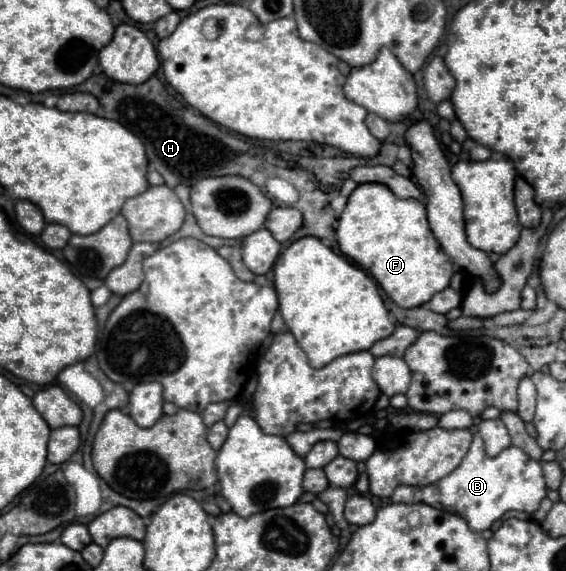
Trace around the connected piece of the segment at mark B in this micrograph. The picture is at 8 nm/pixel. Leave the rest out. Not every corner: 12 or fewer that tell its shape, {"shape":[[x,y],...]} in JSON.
{"shape":[[473,436],[439,482],[399,486],[423,502],[489,530],[507,510],[533,514],[545,498],[541,462],[509,446],[487,458]]}

